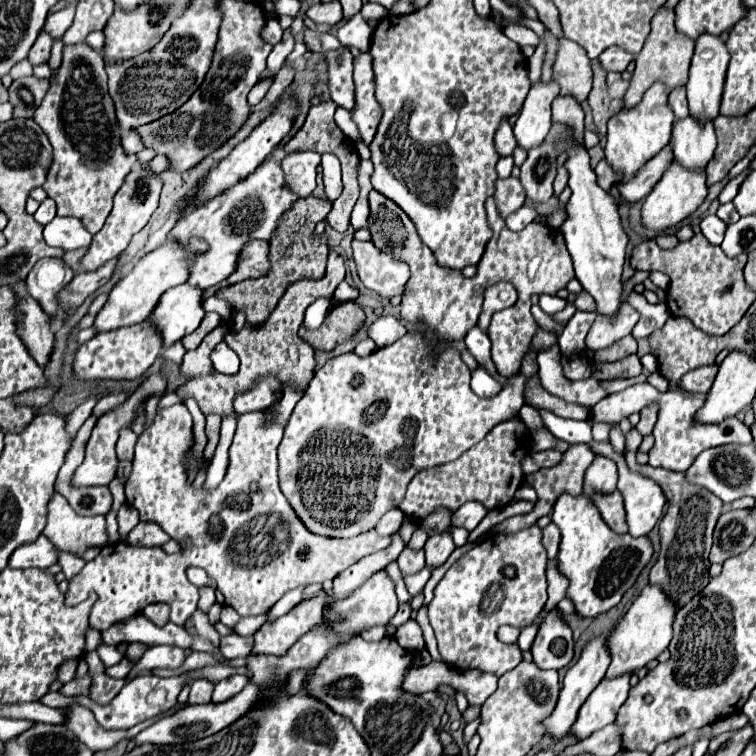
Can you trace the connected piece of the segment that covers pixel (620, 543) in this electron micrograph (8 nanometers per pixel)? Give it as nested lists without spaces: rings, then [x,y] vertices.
[[[583,492],[579,496],[561,494],[553,506],[551,518],[561,530],[557,556],[559,572],[569,578],[567,596],[575,602],[575,610],[581,616],[597,616],[617,606],[623,594],[635,584],[641,570],[649,564],[653,556],[651,540],[647,536],[633,538],[629,534],[613,532],[605,520],[601,520],[593,500],[583,496]]]

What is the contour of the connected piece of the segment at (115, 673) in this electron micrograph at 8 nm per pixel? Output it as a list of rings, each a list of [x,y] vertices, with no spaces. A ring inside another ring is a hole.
[[[127,654],[123,656],[123,660],[119,662],[119,664],[115,664],[115,666],[111,666],[111,668],[107,668],[107,674],[109,676],[113,676],[113,678],[125,678],[127,674],[129,674],[129,670],[131,670],[131,666],[133,666],[133,662],[127,658]]]

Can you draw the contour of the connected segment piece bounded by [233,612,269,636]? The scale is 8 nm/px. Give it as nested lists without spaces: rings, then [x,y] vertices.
[[[265,612],[265,614],[261,614],[261,616],[247,616],[247,618],[241,618],[239,624],[233,628],[233,632],[241,634],[241,636],[251,636],[251,634],[255,634],[255,632],[267,622],[267,614],[269,614],[269,612]]]

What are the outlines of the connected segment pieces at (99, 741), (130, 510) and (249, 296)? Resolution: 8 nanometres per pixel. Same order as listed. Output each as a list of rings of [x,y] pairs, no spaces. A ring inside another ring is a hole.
[[[73,704],[73,708],[63,708],[65,712],[69,712],[69,720],[65,720],[65,726],[75,732],[75,736],[93,752],[97,750],[107,750],[111,746],[115,746],[119,740],[123,738],[133,738],[137,736],[141,730],[149,727],[159,719],[172,715],[185,705],[177,704],[172,709],[144,722],[139,723],[139,726],[131,728],[131,730],[105,730],[97,724],[93,712],[81,704]]]
[[[123,504],[117,512],[117,522],[119,522],[119,534],[121,538],[125,538],[129,534],[129,530],[134,528],[140,521],[138,511],[129,504]]]
[[[303,198],[303,200],[295,200],[293,208],[289,208],[289,212],[285,212],[285,216],[281,216],[281,224],[277,224],[277,232],[273,234],[273,240],[269,242],[269,260],[271,260],[271,268],[265,276],[261,278],[249,278],[245,282],[237,282],[231,284],[223,290],[217,290],[215,296],[223,298],[231,304],[233,312],[243,310],[247,324],[263,324],[273,308],[277,306],[277,302],[281,300],[281,296],[285,294],[287,284],[293,284],[297,280],[321,280],[321,276],[325,274],[325,264],[327,264],[327,238],[325,234],[319,238],[313,238],[313,230],[315,224],[321,222],[331,210],[331,202],[329,200],[319,200],[319,198]]]

